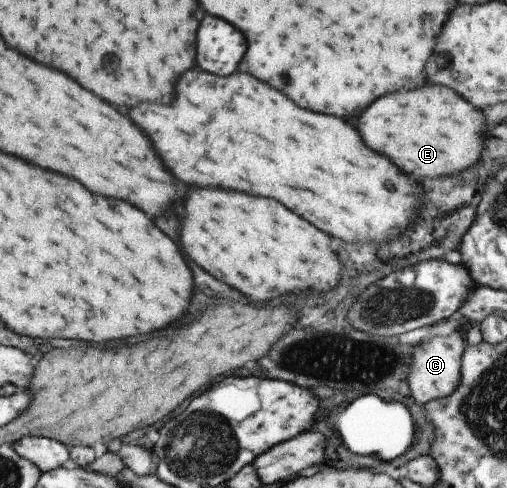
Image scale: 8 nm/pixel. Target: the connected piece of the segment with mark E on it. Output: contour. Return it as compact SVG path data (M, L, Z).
M426 85L414 91L406 93L392 93L376 99L370 107L364 109L364 113L358 119L358 131L368 147L372 147L378 153L388 155L402 171L408 175L426 175L426 177L442 177L460 173L464 169L470 169L480 161L480 153L484 151L484 131L486 131L486 117L480 109L472 107L468 101L464 101L460 95L454 93L454 89L442 87L442 85Z

